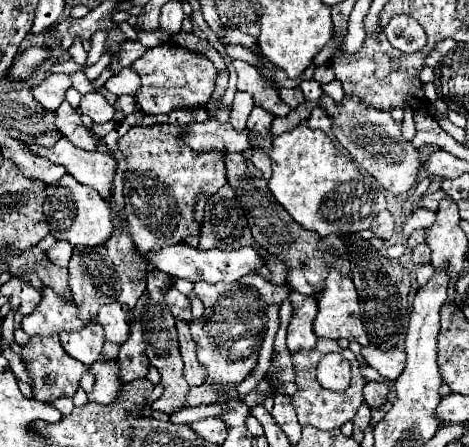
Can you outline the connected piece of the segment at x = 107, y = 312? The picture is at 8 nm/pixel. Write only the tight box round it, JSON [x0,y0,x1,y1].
[97,303,129,343]

